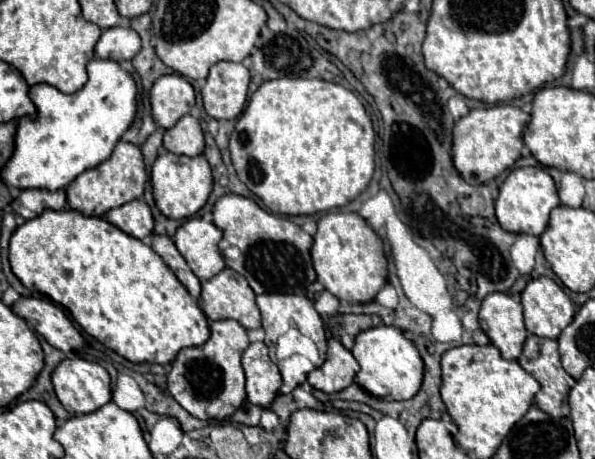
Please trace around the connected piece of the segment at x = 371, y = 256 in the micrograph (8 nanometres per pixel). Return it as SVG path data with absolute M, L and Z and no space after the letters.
M325 213L317 223L311 247L317 281L347 303L369 303L387 283L387 257L381 237L357 213Z

